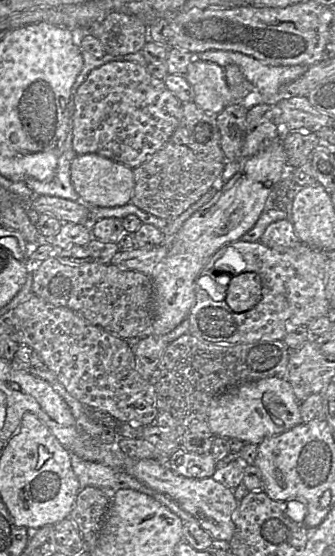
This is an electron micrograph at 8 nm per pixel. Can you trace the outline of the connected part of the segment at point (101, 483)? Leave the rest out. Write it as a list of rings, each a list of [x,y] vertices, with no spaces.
[[[70,452],[71,466],[79,481],[79,491],[87,486],[100,489],[110,500],[120,489],[132,489],[149,495],[183,522],[194,519],[192,515],[182,510],[179,505],[166,495],[153,490],[127,472],[98,462],[83,460]]]

